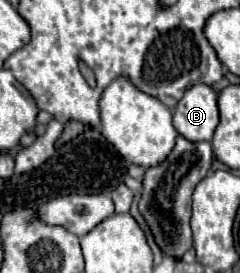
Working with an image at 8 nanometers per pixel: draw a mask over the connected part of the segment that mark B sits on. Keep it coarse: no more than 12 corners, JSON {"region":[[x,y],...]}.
{"region":[[195,84],[173,110],[191,142],[211,140],[219,124],[217,92]]}

